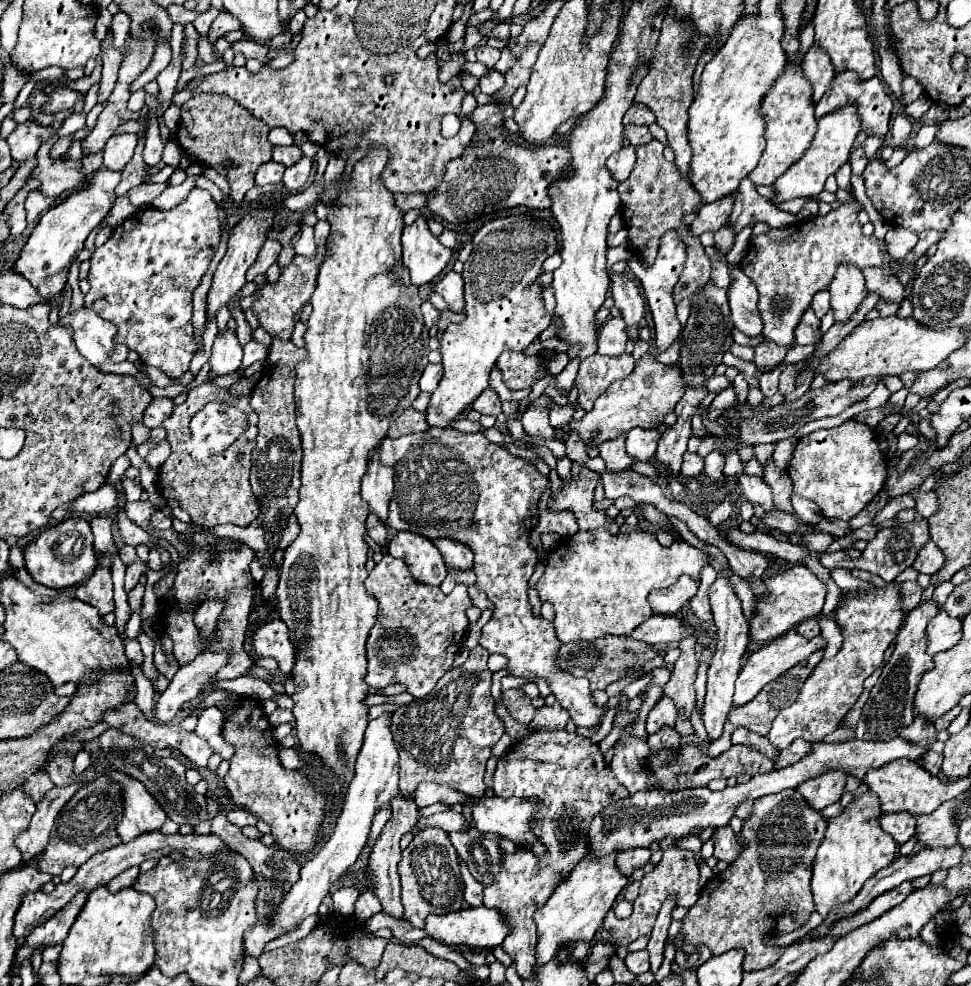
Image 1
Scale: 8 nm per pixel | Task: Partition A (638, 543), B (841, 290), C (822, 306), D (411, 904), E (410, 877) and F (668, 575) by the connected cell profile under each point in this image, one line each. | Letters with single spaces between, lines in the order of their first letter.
A F
B
C
D E

